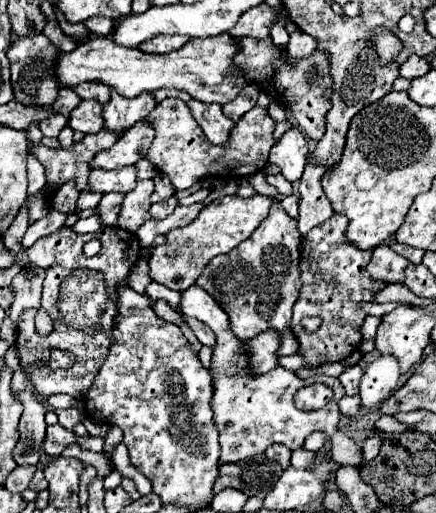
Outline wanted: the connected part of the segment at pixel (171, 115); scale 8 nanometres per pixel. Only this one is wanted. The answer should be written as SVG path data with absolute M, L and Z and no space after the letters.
M166 98L160 102L152 114L146 118L154 124L156 138L146 154L146 158L170 178L172 186L176 190L190 188L194 182L200 182L202 178L218 178L218 176L248 176L258 170L262 170L268 164L268 152L272 144L276 142L272 132L276 128L276 122L270 118L266 108L254 106L250 112L246 112L236 126L232 128L232 140L224 146L212 146L206 138L200 126L196 126L196 120L192 118L188 106L182 100Z

